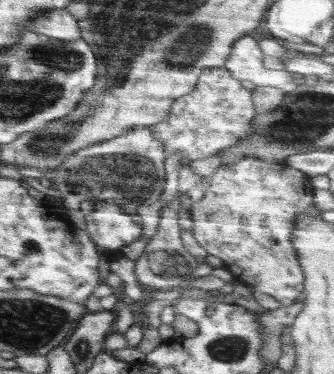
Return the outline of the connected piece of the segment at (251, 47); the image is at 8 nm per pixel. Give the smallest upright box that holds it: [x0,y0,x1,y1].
[223,36,293,88]

